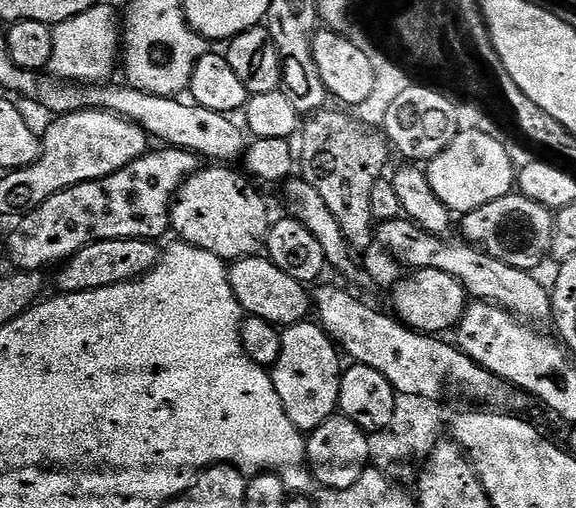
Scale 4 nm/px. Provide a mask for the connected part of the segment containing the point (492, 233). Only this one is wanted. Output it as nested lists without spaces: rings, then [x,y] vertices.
[[[511,192],[461,215],[461,237],[488,256],[512,264],[512,268],[534,272],[542,261],[550,258],[554,215],[555,211],[544,208],[544,204],[536,204],[536,200],[528,200],[528,196]]]

